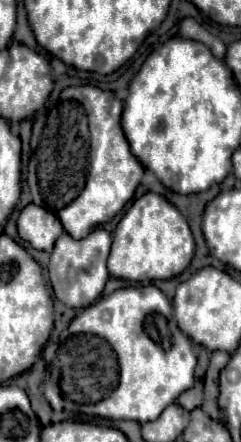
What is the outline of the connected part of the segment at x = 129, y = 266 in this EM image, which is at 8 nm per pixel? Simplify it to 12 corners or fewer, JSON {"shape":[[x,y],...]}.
{"shape":[[144,193],[120,219],[112,277],[180,275],[194,255],[182,213]]}

